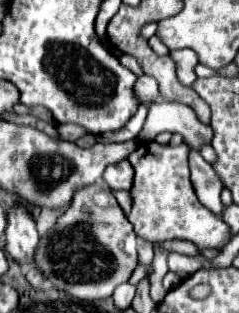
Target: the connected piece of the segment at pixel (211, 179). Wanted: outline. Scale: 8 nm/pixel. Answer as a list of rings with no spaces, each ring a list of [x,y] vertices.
[[[191,150],[189,154],[189,168],[191,168],[191,182],[197,192],[197,198],[203,206],[207,206],[211,212],[219,214],[223,212],[221,204],[221,192],[223,192],[223,182],[215,168],[203,160],[203,156],[197,150]]]

